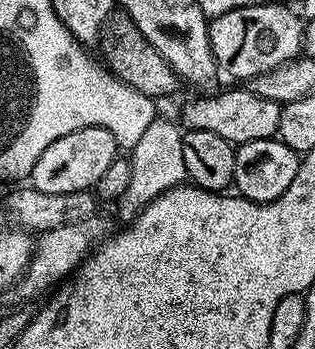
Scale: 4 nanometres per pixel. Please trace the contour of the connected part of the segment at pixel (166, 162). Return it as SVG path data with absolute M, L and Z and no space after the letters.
M156 117L153 123L149 123L148 130L141 135L137 147L130 152L129 188L115 202L117 215L123 223L130 223L157 195L186 182L188 176L181 148L183 133L180 126L177 123L176 125L163 117Z

